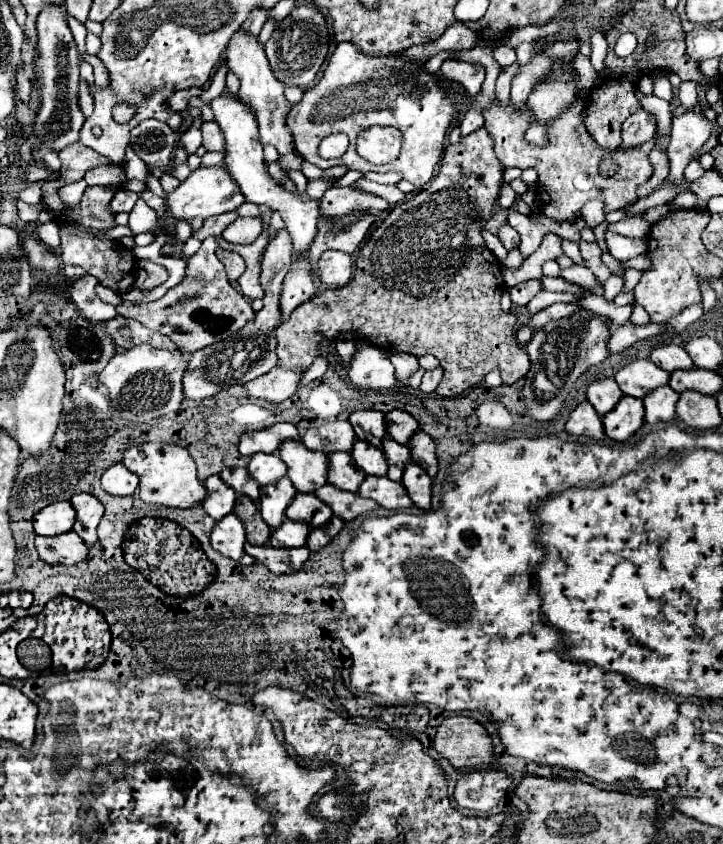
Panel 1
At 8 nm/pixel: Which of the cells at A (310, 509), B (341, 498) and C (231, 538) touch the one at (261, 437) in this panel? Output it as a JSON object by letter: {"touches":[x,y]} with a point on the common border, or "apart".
{"A":"apart","B":"apart","C":"apart"}

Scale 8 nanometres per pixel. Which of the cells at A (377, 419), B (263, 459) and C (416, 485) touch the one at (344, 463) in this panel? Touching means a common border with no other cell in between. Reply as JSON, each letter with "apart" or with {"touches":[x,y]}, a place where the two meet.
{"A":"apart","B":"apart","C":"apart"}

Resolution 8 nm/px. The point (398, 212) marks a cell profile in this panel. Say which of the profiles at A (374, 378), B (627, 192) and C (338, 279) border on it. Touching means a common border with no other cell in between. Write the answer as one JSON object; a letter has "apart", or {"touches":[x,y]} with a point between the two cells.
{"A":{"touches":[377,346]},"B":{"touches":[493,147]},"C":{"touches":[347,282]}}

